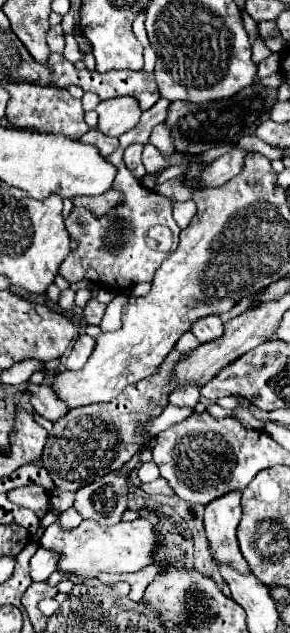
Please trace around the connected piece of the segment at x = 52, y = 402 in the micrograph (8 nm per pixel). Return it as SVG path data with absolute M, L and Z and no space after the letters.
M29 383L29 391L31 391L31 405L33 405L37 415L41 415L41 417L45 417L49 421L57 421L59 417L67 415L67 411L69 411L67 403L63 403L63 399L55 397L57 393L53 393L51 387L31 385Z

